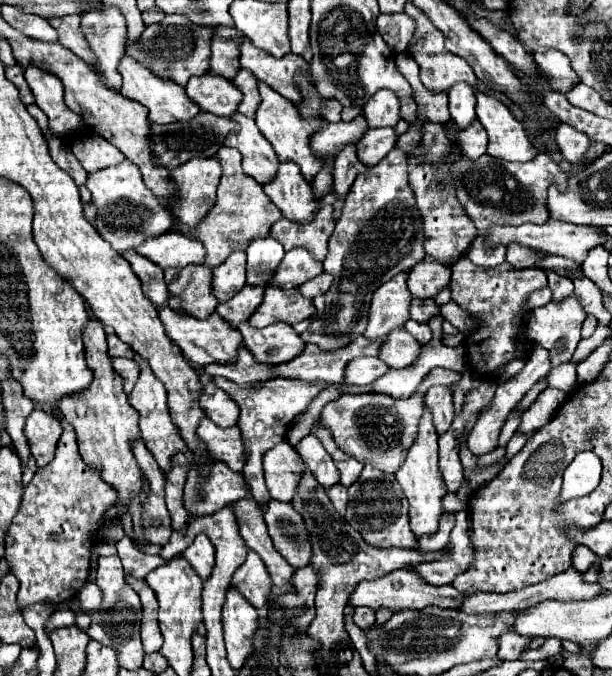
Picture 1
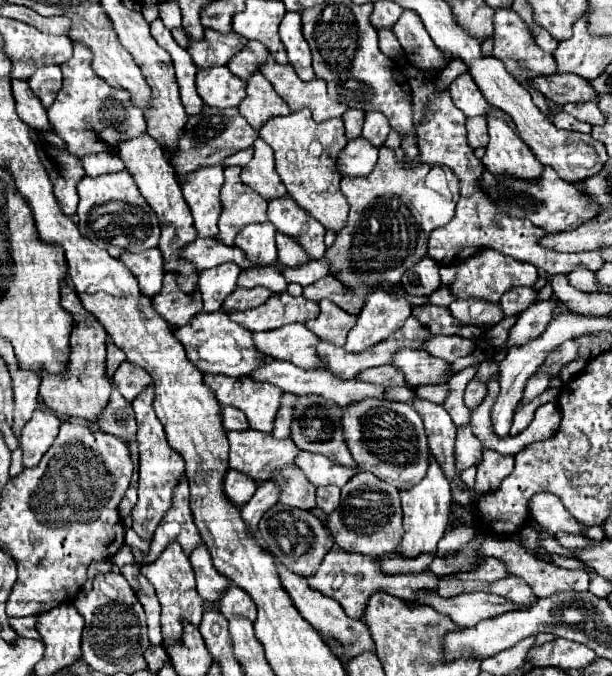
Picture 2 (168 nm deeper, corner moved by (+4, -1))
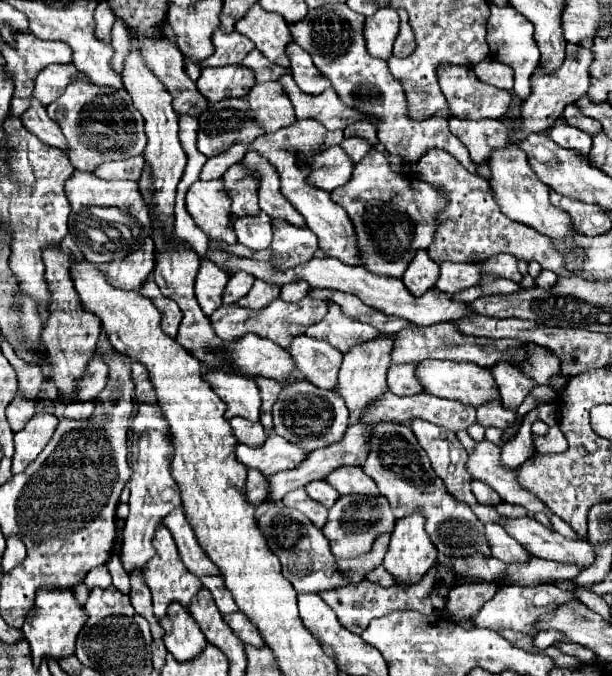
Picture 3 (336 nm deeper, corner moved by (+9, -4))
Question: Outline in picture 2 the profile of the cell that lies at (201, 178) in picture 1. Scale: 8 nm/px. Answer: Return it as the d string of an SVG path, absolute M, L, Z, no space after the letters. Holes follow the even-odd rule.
M198 168L188 176L182 176L180 188L186 204L194 216L194 228L198 236L208 238L218 234L218 216L220 216L220 186L224 182L224 168Z

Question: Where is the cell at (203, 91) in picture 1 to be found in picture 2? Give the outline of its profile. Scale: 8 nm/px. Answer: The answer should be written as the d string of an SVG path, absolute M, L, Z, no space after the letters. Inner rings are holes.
M214 66L196 74L196 88L204 104L216 108L238 106L246 96L246 82L236 78L226 66Z

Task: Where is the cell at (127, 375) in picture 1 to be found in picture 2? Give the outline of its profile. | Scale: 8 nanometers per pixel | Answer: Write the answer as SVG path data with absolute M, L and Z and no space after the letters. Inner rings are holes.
M126 360L126 362L122 362L120 368L114 372L112 382L114 382L114 386L118 388L118 392L120 392L128 402L132 402L132 400L152 382L152 378L150 378L150 374L148 374L144 368L134 366L132 362Z

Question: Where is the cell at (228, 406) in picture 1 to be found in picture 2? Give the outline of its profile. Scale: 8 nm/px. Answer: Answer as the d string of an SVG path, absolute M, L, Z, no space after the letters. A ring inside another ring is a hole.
M222 406L222 424L224 424L224 430L246 430L248 428L248 420L244 412L232 406Z

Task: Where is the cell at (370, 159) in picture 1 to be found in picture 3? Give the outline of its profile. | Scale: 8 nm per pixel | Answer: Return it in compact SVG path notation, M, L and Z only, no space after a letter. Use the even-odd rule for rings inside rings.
M335 145L329 147L327 151L321 151L313 159L311 175L307 177L307 181L311 183L311 187L333 191L335 187L341 187L351 179L351 171L353 171L351 159L339 145Z

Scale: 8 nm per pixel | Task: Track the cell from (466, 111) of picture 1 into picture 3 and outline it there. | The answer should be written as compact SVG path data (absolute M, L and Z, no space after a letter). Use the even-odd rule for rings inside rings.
M439 67L439 85L451 115L459 119L501 119L511 103L511 91L497 89L471 75L471 67Z

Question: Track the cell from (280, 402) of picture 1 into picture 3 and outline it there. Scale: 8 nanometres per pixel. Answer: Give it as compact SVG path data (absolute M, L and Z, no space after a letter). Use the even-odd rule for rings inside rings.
M207 371L203 379L213 387L219 399L227 405L225 411L227 419L245 417L249 421L259 421L261 397L253 379L229 371Z

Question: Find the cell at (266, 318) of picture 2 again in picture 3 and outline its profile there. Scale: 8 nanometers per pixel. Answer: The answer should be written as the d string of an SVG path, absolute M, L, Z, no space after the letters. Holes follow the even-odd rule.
M303 297L297 303L287 303L283 299L275 299L271 301L265 309L253 311L253 309L243 309L239 305L221 305L213 315L211 315L211 323L215 333L219 335L219 339L231 343L231 339L237 339L239 335L259 335L265 339L271 339L273 343L281 345L281 347L291 347L291 339L297 335L303 335L307 331L309 325L319 323L323 317L327 315L327 303L319 301L319 299L311 299L311 297Z

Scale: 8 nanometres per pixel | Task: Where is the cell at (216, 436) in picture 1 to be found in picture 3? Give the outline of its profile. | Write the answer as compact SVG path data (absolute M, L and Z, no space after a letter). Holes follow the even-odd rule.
M271 435L265 441L265 445L255 447L255 449L239 443L235 455L245 467L257 469L263 475L271 477L279 471L289 471L291 467L299 467L299 463L303 463L309 451L295 447L295 443L287 443L287 439L279 435Z

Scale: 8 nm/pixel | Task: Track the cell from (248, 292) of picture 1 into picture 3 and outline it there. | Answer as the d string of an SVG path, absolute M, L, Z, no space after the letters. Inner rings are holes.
M255 281L253 283L253 289L237 303L241 307L247 307L247 309L263 309L267 307L273 299L279 297L279 291L281 287L275 287L273 283L263 283L263 281Z

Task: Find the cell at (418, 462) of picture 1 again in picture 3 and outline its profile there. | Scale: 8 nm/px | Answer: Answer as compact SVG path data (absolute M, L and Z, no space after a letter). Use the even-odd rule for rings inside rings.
M423 515L397 521L383 567L399 579L397 585L415 585L437 563L437 549L425 533Z

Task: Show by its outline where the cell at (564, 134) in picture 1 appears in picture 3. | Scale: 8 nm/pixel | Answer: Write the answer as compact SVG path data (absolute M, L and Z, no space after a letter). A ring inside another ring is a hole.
M489 3L491 7L491 17L487 21L487 43L489 43L489 55L497 59L499 63L509 65L515 71L515 87L513 93L521 99L527 99L531 93L531 75L535 67L539 65L539 49L533 39L533 25L511 5L507 7L497 7Z

